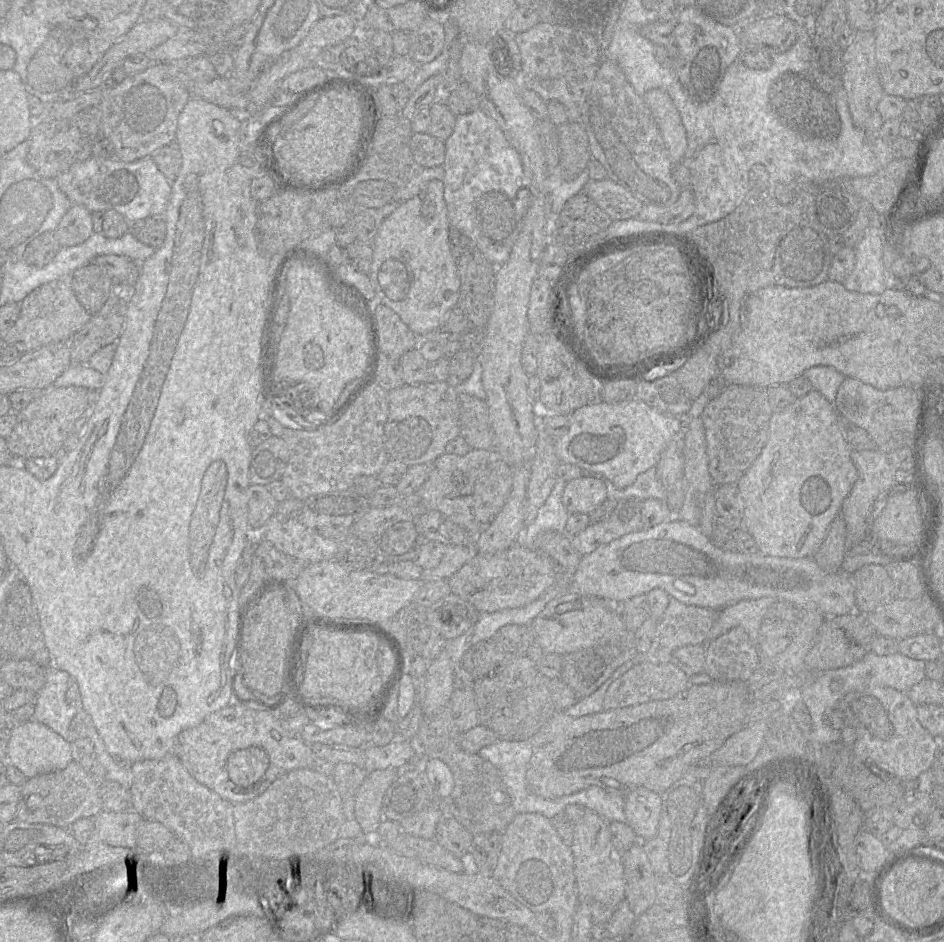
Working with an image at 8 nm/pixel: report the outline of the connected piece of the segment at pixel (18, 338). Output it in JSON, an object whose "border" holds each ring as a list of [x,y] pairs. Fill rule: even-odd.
{"border":[[[71,275],[36,288],[23,299],[20,307],[19,318],[3,338],[7,345],[15,346],[21,354],[51,343],[68,341],[92,316],[78,301],[71,286]]]}

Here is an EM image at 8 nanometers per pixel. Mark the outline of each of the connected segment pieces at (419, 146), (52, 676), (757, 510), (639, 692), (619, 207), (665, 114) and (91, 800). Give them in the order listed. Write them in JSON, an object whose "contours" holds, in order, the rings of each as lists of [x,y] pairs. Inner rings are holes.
{"contours":[[[[427,132],[412,134],[410,150],[414,160],[423,167],[440,166],[445,160],[445,141]]],[[[50,659],[50,665],[45,668],[45,684],[38,692],[32,717],[33,720],[49,727],[66,741],[69,736],[69,725],[77,714],[77,710],[66,701],[66,692],[71,679],[72,677],[67,672],[52,666]]],[[[817,390],[773,413],[766,445],[737,482],[742,500],[742,528],[754,538],[760,553],[794,559],[813,557],[831,523],[840,515],[842,503],[858,479],[858,471],[851,458],[853,449],[843,436],[838,416],[834,404]]],[[[643,661],[615,680],[608,688],[604,701],[604,710],[613,710],[639,705],[656,700],[675,697],[690,686],[690,677],[672,663],[652,664]]],[[[609,178],[590,179],[581,192],[585,193],[612,220],[637,217],[643,207],[642,202],[630,191]]],[[[660,88],[649,90],[642,97],[653,114],[671,161],[681,162],[687,149],[687,137],[680,113],[672,99]]],[[[75,761],[62,770],[27,778],[21,787],[15,820],[68,828],[79,819],[95,817],[104,810],[99,784]]]]}

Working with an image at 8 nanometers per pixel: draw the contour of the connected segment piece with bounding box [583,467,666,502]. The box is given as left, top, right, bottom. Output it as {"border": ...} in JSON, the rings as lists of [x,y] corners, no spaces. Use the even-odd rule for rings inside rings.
{"border":[[[652,467],[639,474],[636,480],[624,489],[619,489],[605,476],[591,471],[583,471],[583,476],[601,479],[607,488],[607,498],[619,502],[623,499],[638,500],[659,499],[666,501],[666,491],[657,477],[656,467]]]}

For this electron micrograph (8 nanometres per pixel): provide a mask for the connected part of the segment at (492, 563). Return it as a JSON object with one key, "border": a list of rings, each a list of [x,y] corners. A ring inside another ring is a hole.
{"border":[[[518,542],[495,554],[477,554],[447,579],[451,592],[471,603],[479,612],[496,612],[526,606],[557,582],[553,560]]]}

